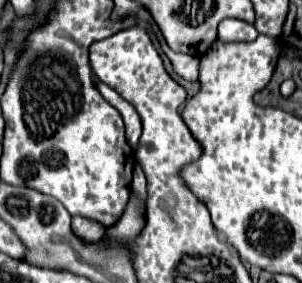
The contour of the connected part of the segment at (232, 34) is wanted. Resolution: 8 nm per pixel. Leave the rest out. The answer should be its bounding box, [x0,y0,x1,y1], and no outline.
[219,18,257,42]

